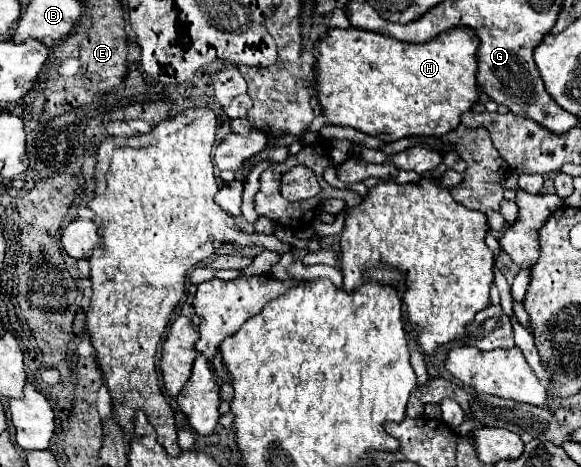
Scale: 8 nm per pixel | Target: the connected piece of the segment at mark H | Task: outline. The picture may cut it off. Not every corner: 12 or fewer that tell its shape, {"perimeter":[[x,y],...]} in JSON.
{"perimeter":[[478,37],[316,43],[330,125],[442,137],[476,103]]}

